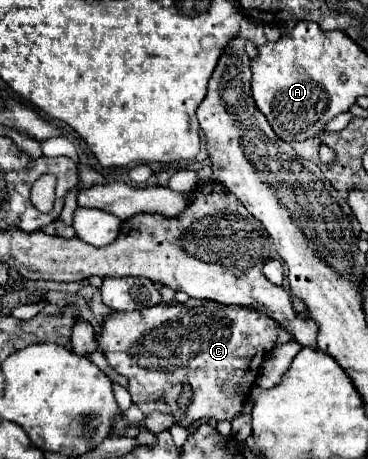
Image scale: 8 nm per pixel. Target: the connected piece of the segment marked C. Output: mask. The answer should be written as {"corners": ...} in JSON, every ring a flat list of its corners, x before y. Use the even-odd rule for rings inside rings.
{"corners":[[190,299,186,303,170,301,128,313,112,313,106,317,102,333,98,335,98,347,106,355,110,367,128,379,128,391,132,393,134,403,152,401,154,397,162,395,170,405,170,413,182,427,188,427,192,425,192,421,200,419,232,421,232,417,240,413,242,403,246,401,248,391,258,377,258,369,262,365,264,355,274,349,274,345,276,325,268,315,252,307,220,305,216,301,198,299],[184,383,192,387,192,397,188,407,180,409,180,389,176,389,176,385]]}

